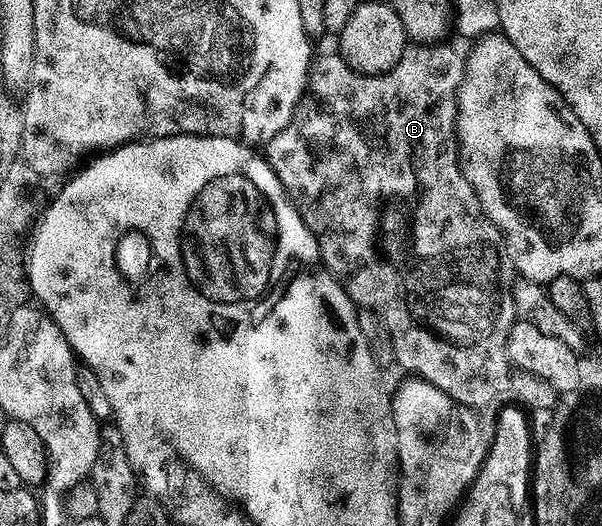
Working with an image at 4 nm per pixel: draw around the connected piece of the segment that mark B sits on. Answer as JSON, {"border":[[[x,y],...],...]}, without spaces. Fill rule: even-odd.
{"border":[[[409,44],[406,45],[403,56],[399,60],[399,64],[395,64],[395,68],[386,70],[380,74],[356,74],[348,64],[341,58],[340,53],[333,54],[318,53],[313,61],[309,64],[309,80],[304,97],[297,105],[297,110],[291,116],[291,120],[287,124],[287,128],[283,128],[283,132],[279,132],[272,140],[264,143],[263,154],[267,159],[267,165],[273,175],[279,180],[279,184],[283,184],[286,195],[291,199],[297,211],[301,213],[301,219],[307,224],[310,232],[317,237],[317,247],[321,253],[321,261],[325,263],[326,270],[341,283],[341,287],[345,289],[347,295],[354,304],[360,308],[371,308],[371,312],[375,312],[383,320],[383,324],[387,328],[387,332],[391,336],[391,344],[393,345],[393,357],[396,365],[402,366],[405,372],[416,374],[420,378],[426,378],[431,384],[435,384],[437,388],[443,392],[447,392],[449,396],[456,399],[457,402],[465,406],[474,408],[482,408],[497,394],[497,389],[501,386],[501,381],[505,378],[505,373],[511,370],[511,363],[505,353],[507,348],[507,336],[511,332],[514,321],[517,318],[517,309],[513,303],[513,279],[515,271],[513,261],[509,255],[509,249],[505,247],[505,238],[501,234],[501,230],[494,222],[489,219],[481,210],[479,200],[475,196],[475,192],[471,188],[469,181],[463,176],[461,171],[461,163],[459,161],[459,147],[457,145],[457,89],[461,86],[461,80],[465,75],[465,54],[462,51],[457,51],[453,46],[445,46],[446,44]]]}

